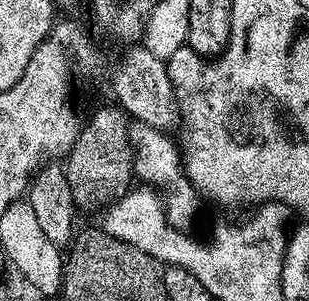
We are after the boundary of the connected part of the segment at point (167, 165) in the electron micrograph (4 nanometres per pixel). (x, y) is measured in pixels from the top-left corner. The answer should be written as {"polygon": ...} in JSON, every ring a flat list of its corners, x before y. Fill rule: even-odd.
{"polygon":[[134,121,129,127,129,139,133,145,133,174,142,183,151,184,153,189,163,195,165,215,169,223,178,228,189,228,197,218,199,195,193,182,185,174,183,154,178,143,169,139,170,135,147,124]]}

